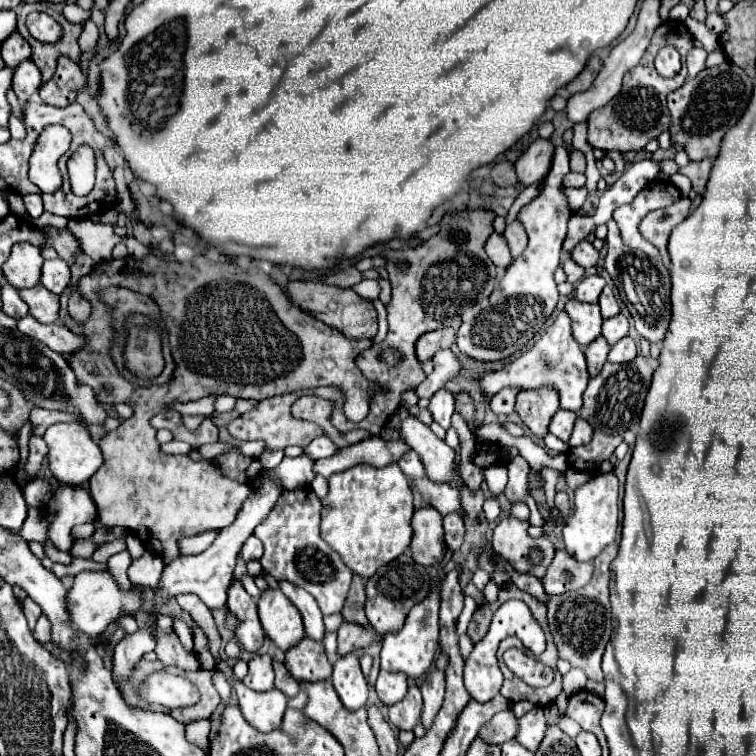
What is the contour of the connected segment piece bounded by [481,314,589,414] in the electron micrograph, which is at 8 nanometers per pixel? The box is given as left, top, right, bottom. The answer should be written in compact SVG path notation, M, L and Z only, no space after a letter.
M559 314L555 318L555 322L547 328L543 338L531 350L527 350L515 362L503 366L499 372L485 374L481 378L481 388L483 388L483 394L493 396L499 390L503 390L505 386L519 386L521 390L527 390L527 388L533 390L533 388L541 388L541 386L549 384L549 386L557 388L559 398L561 398L561 408L579 414L581 396L587 388L587 382L589 382L589 374L587 374L587 366L585 366L585 356L583 356L581 348L577 346L575 338L571 336L569 316Z

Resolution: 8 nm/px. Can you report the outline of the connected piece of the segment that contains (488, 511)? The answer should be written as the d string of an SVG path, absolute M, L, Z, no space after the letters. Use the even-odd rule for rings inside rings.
M489 498L489 500L485 500L485 504L483 504L483 512L485 512L485 516L487 516L487 522L495 522L497 520L497 516L499 516L499 502L497 502L497 498Z

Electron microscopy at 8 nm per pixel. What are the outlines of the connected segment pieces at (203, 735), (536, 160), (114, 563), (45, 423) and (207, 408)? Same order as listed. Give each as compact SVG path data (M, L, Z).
M195 720L185 724L185 736L187 740L191 740L193 744L197 744L199 748L207 750L209 746L209 720Z
M537 138L531 142L531 146L513 162L515 172L519 176L519 182L529 186L549 172L551 166L551 156L553 156L553 142L545 138Z
M127 550L111 556L109 562L107 562L107 566L109 566L111 572L113 572L113 576L115 576L123 586L129 586L129 578L127 578L127 568L129 568L129 564L131 564L131 556L129 556Z
M35 408L31 412L31 426L33 426L33 434L35 436L43 436L45 430L55 424L55 422L79 422L81 416L69 416L69 412L49 412L49 410L41 410Z
M211 395L185 404L176 403L169 405L168 409L176 410L182 415L210 415L215 410L213 404L216 397L217 395Z

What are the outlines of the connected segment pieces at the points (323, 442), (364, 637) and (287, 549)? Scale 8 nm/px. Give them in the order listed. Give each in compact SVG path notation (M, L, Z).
M317 436L311 444L305 446L305 456L309 456L311 460L319 460L319 458L329 458L337 452L337 446L327 438L327 436Z
M343 622L337 630L337 654L345 656L349 652L359 652L377 640L383 640L383 636L373 632L369 626L363 628L357 624Z
M311 488L285 490L277 504L271 508L269 516L257 524L253 534L265 546L265 552L259 560L263 570L267 568L267 572L277 580L289 580L305 588L309 594L313 594L323 614L335 614L343 608L353 572L343 564L341 556L333 552L325 540L321 540L319 520L321 500L313 494Z

